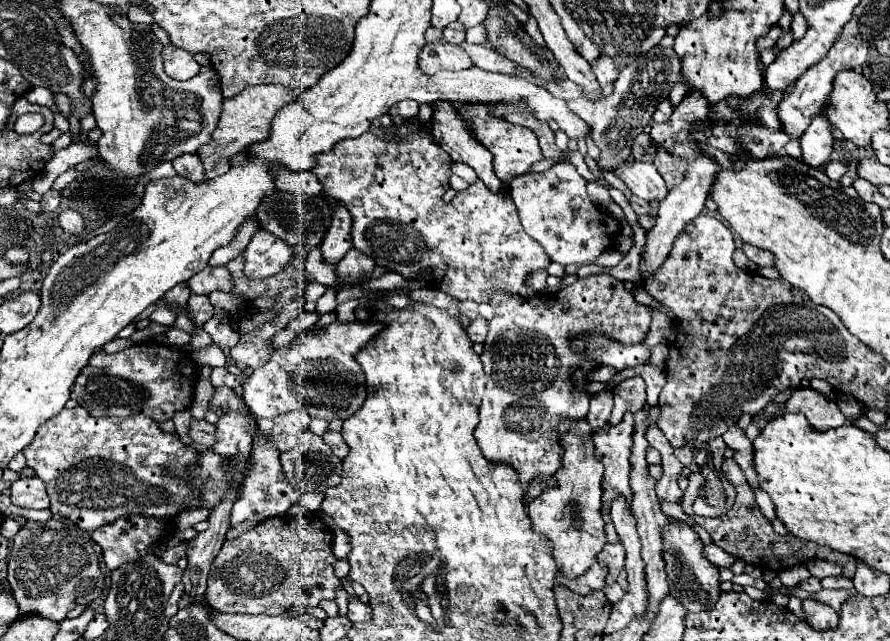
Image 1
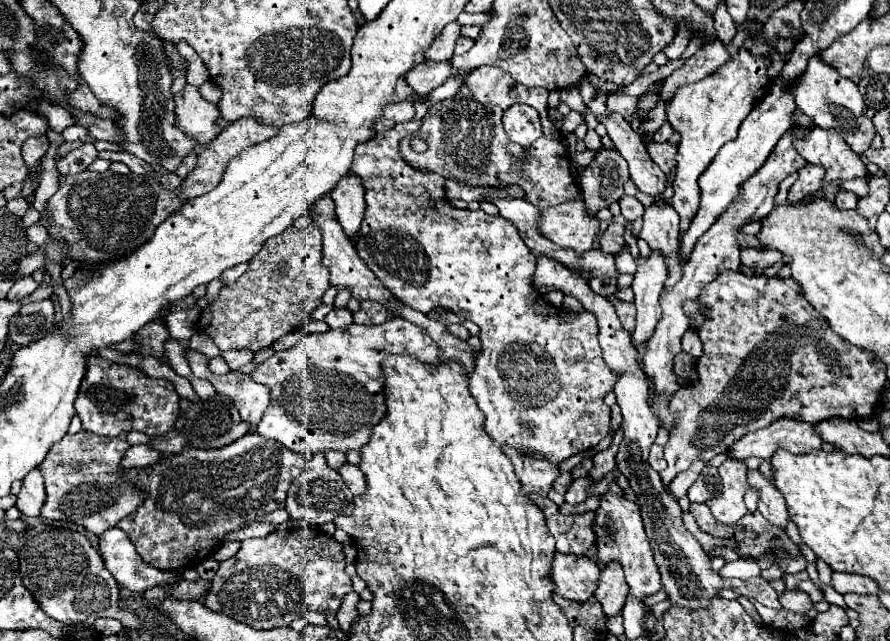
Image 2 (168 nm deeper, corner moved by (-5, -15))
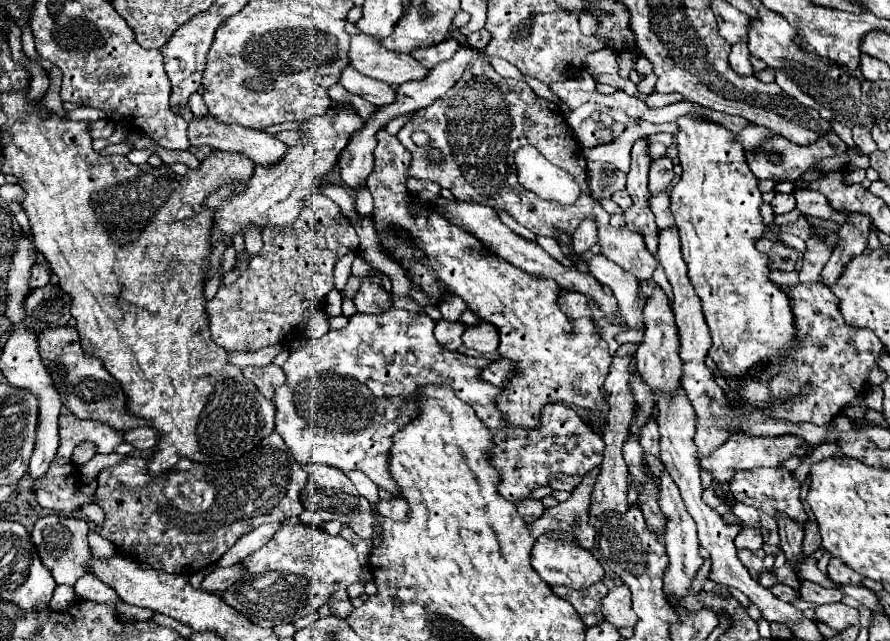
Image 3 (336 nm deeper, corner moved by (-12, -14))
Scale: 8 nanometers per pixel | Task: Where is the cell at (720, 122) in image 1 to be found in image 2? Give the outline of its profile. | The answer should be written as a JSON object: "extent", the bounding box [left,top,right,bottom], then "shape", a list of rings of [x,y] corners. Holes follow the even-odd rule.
{"extent":[647,142,677,174],"shape":[[[649,142],[649,144],[647,144],[647,152],[649,152],[649,158],[651,158],[665,174],[669,174],[671,168],[675,166],[677,146],[671,146],[669,142],[665,142],[665,144]]]}

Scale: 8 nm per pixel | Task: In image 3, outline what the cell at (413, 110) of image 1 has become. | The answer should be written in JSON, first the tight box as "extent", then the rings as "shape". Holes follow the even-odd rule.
{"extent":[340,67,396,107],"shape":[[[346,67],[342,71],[340,85],[344,89],[348,89],[350,93],[360,95],[362,99],[370,101],[376,107],[384,107],[384,105],[396,101],[396,91],[388,83],[372,79],[372,77],[366,77],[366,75],[360,75],[354,67]]]}

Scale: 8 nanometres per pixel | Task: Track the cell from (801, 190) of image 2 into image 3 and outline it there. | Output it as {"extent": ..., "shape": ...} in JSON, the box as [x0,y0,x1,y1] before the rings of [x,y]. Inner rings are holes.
{"extent":[770,193,796,213],"shape":[[[776,193],[774,201],[770,205],[772,205],[774,213],[788,213],[796,207],[796,199],[790,193]]]}

